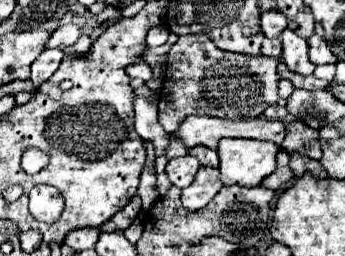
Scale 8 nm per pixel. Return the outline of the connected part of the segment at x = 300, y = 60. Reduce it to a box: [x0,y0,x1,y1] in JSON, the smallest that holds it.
[280,29,314,75]

